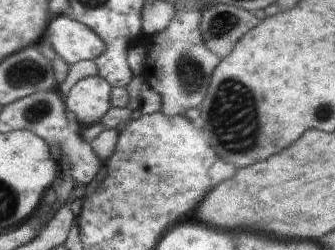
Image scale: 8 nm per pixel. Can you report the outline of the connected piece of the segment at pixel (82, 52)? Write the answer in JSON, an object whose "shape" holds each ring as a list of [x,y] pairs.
{"shape":[[[56,16],[46,37],[69,66],[96,60],[109,51],[109,45],[96,30],[69,16]]]}

